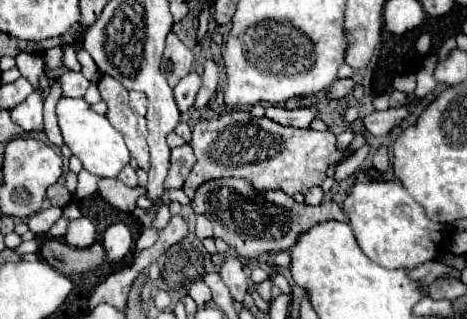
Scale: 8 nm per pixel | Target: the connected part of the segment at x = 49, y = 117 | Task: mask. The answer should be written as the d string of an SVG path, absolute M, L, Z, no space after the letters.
M54 81L52 89L50 89L50 95L44 101L44 133L46 133L48 141L54 143L54 145L58 145L58 147L64 145L62 133L60 133L60 127L58 127L58 121L56 121L56 103L58 103L60 97L62 97L60 83Z

